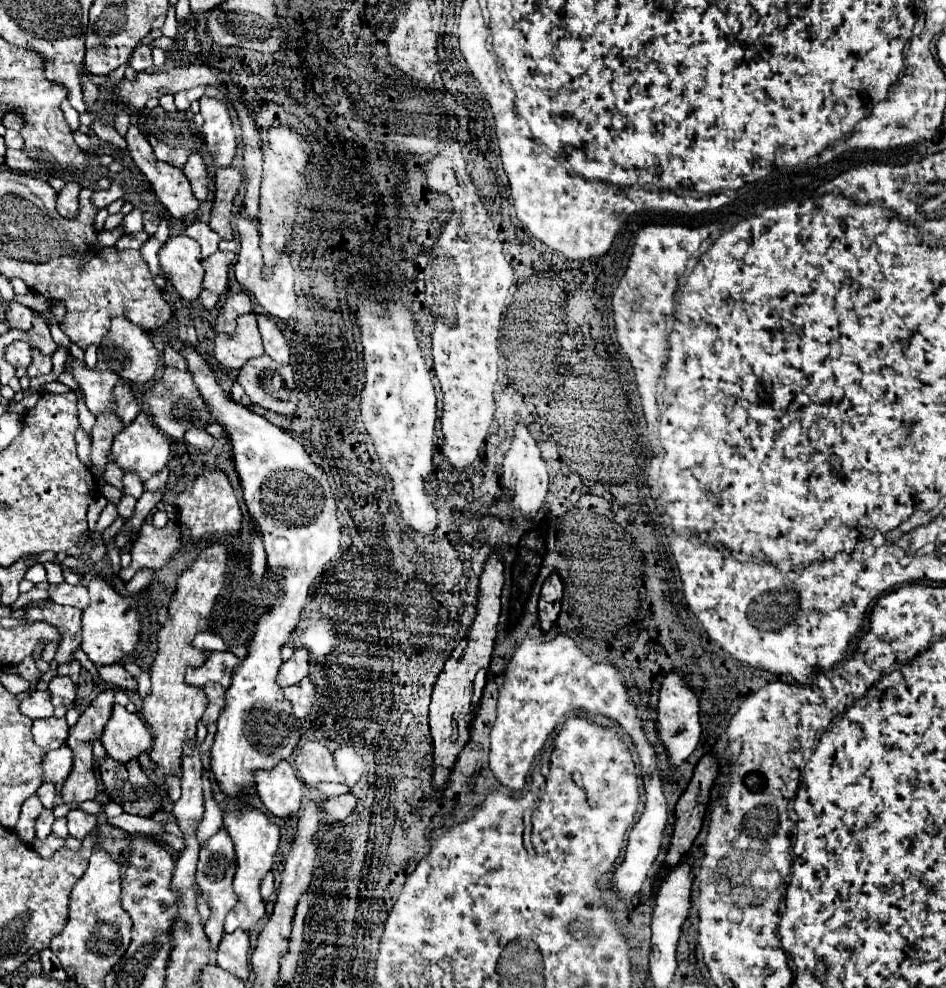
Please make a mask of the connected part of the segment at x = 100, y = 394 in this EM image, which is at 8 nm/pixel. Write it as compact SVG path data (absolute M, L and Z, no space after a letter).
M70 358L66 360L64 372L72 374L78 386L84 392L86 406L94 416L110 412L114 408L114 398L112 398L112 388L118 382L116 372L112 372L102 360L94 368L88 368L84 360Z

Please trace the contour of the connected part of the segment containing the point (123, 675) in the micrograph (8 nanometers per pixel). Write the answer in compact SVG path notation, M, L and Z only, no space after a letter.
M110 664L110 666L98 666L98 674L100 678L114 686L114 688L122 688L122 690L136 690L136 678L132 678L122 664Z

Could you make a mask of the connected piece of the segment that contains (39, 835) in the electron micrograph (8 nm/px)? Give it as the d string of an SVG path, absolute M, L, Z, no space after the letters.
M44 810L42 816L36 822L36 840L44 840L52 832L52 822L54 822L52 812L50 810Z

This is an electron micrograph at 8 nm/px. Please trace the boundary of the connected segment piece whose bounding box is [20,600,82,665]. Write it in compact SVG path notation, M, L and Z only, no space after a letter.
M52 600L40 602L36 606L26 606L26 614L20 618L20 624L28 620L46 620L50 624L58 624L62 642L56 655L56 664L70 664L74 660L74 652L80 648L80 624L82 624L82 610L72 606L52 604Z

